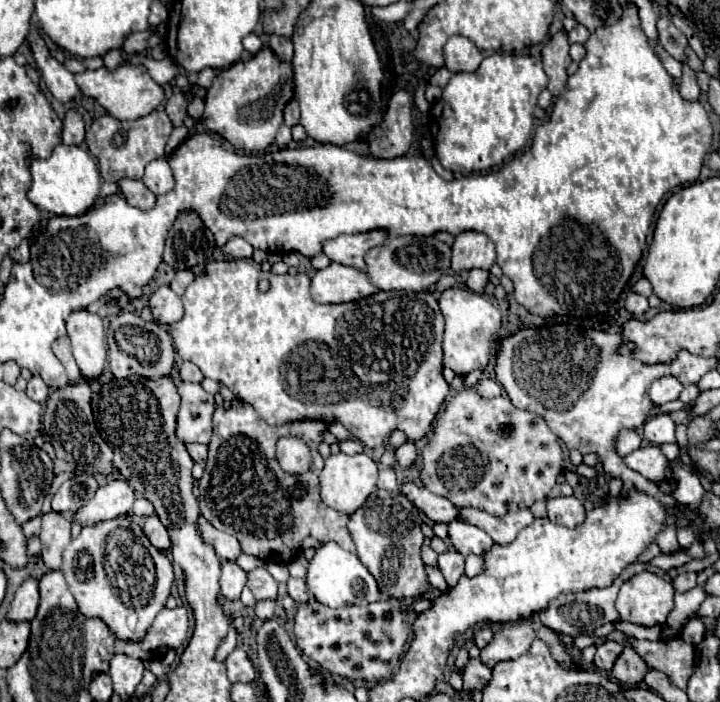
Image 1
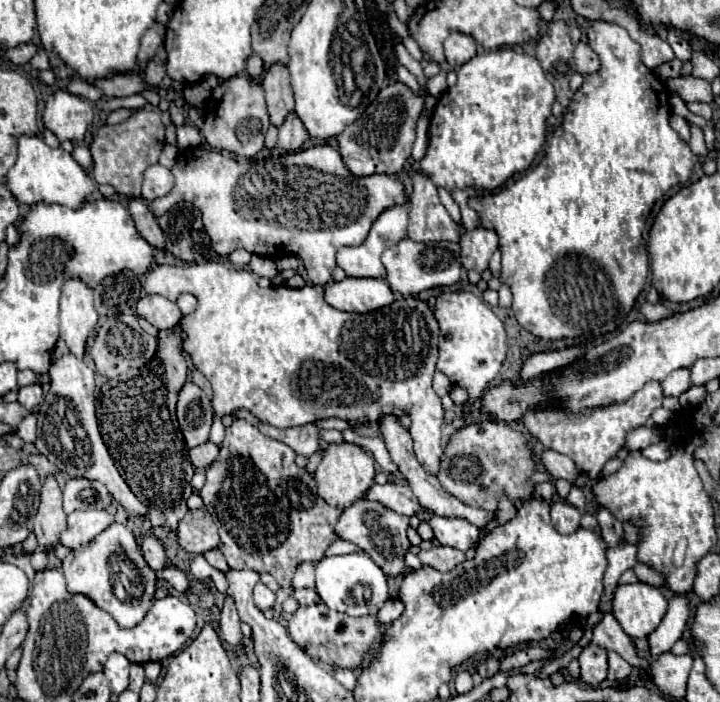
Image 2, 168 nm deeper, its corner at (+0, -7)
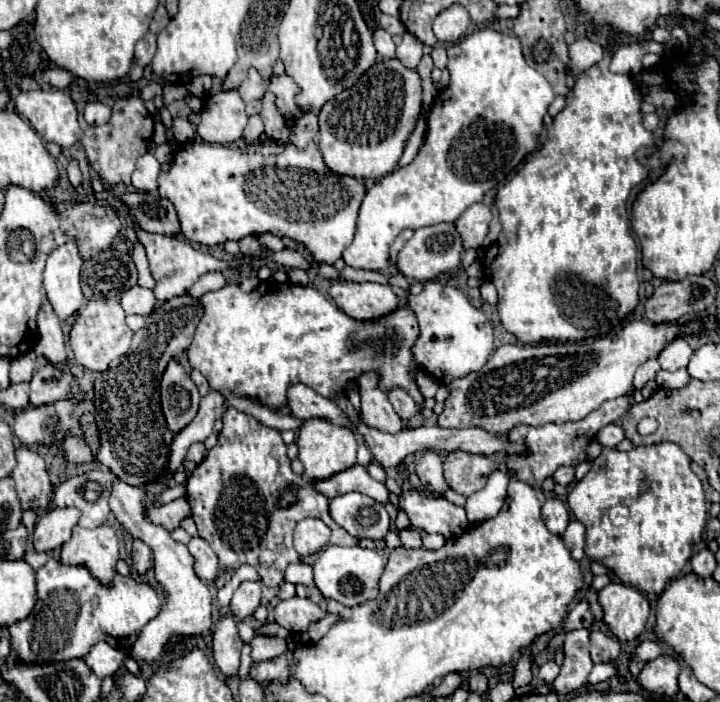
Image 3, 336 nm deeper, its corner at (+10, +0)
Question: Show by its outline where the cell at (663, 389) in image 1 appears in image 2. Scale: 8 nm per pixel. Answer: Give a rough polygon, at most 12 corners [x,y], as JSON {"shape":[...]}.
{"shape":[[690,368],[674,370],[664,380],[664,396],[690,388]]}

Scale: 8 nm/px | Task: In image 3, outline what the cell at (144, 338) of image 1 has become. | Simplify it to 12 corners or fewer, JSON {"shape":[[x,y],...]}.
{"shape":[[88,301],[70,331],[76,361],[92,371],[130,351],[120,301]]}

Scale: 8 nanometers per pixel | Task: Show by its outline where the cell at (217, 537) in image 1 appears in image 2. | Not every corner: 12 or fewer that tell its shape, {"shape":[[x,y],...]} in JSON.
{"shape":[[206,508],[190,510],[176,530],[180,548],[202,554],[220,538]]}

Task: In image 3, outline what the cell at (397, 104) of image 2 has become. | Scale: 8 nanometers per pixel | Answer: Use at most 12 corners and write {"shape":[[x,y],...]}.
{"shape":[[372,65],[320,111],[328,169],[392,173],[422,109],[420,77]]}

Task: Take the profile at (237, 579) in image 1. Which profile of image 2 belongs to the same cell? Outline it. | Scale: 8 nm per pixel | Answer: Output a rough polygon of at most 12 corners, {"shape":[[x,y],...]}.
{"shape":[[226,596],[220,634],[234,656],[244,652],[240,618],[234,600]]}

